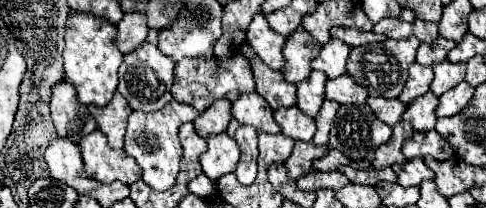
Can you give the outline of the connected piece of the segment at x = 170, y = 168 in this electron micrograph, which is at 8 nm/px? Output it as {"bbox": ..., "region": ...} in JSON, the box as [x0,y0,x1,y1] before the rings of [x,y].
{"bbox":[124,102,198,190],"region":[[[168,102],[162,110],[146,114],[146,112],[132,112],[128,116],[126,136],[124,136],[124,154],[132,156],[142,166],[142,180],[154,188],[154,190],[168,190],[174,186],[178,170],[180,170],[180,158],[182,148],[178,140],[178,128],[184,122],[192,122],[194,116],[198,116],[198,110],[192,104],[184,102]]]}

